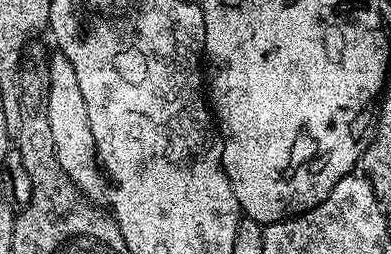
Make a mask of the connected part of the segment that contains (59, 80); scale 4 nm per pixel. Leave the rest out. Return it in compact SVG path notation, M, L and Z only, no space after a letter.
M61 54L49 57L50 69L48 70L48 122L52 125L52 142L56 146L56 158L60 166L64 166L64 174L72 178L72 182L84 195L98 198L108 188L108 181L98 162L98 151L92 138L92 128L88 126L88 110L84 106L84 94L80 94L80 86L76 83L76 70L72 70L72 62Z

